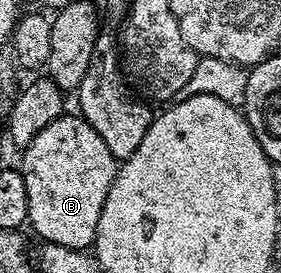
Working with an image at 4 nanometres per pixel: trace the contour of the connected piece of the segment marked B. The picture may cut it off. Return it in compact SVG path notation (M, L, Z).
M64 114L58 116L53 122L49 122L49 126L45 126L45 130L41 130L37 134L37 138L33 138L33 142L29 142L29 146L25 149L22 149L21 156L23 156L23 164L21 163L21 171L23 177L25 178L25 194L29 194L29 214L27 215L29 221L29 228L32 228L37 235L40 236L40 241L46 242L48 244L56 244L57 246L65 246L66 248L77 248L80 250L87 250L94 245L95 235L97 234L97 218L101 218L101 206L105 206L105 198L109 194L109 186L113 186L115 181L115 173L117 171L117 161L113 158L113 154L109 154L109 146L105 146L105 142L101 142L101 134L97 134L97 130L93 130L93 126L89 126L89 122L83 119L82 115L74 114L75 116L70 116L70 114Z

